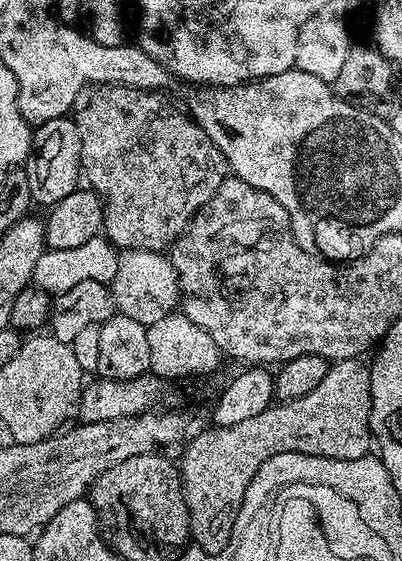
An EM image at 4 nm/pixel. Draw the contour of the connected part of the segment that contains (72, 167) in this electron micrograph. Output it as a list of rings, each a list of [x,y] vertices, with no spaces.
[[[71,117],[46,120],[35,127],[32,149],[26,159],[26,169],[30,180],[30,196],[37,207],[54,207],[66,200],[66,196],[70,196],[81,185],[81,152],[78,128]]]

